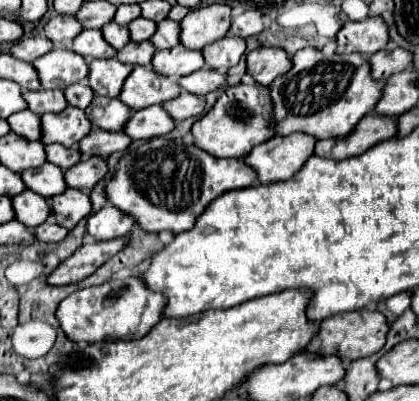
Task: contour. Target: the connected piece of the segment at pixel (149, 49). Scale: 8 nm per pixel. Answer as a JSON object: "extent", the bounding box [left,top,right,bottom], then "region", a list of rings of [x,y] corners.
{"extent":[117,40,155,66],"region":[[[147,40],[147,42],[129,42],[123,50],[119,50],[117,58],[121,62],[129,62],[129,64],[139,64],[139,66],[151,66],[151,56],[155,56],[155,46]]]}

